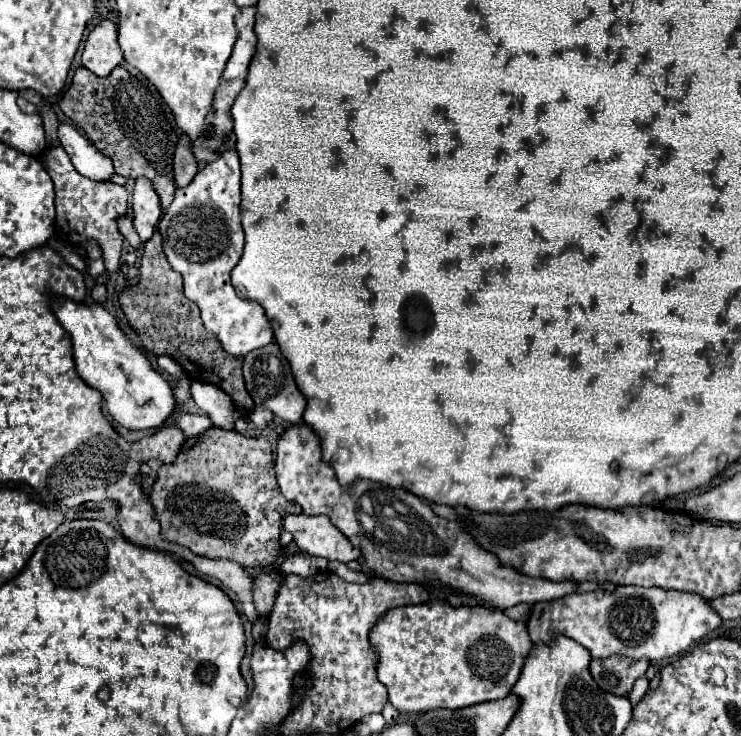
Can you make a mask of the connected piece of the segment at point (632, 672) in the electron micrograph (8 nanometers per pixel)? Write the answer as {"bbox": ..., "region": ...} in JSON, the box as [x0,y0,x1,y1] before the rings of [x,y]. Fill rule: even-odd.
{"bbox":[590,656,648,696],"region":[[[610,656],[606,660],[592,660],[590,672],[596,684],[614,696],[628,696],[634,682],[646,674],[648,660],[628,660],[622,656]]]}

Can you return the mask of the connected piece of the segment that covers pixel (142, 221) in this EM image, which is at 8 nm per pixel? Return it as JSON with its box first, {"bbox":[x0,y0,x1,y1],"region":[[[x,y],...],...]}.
{"bbox":[132,178,162,242],"region":[[[138,178],[132,194],[132,212],[134,212],[134,228],[142,242],[152,238],[154,226],[162,214],[158,194],[152,188],[148,178]]]}

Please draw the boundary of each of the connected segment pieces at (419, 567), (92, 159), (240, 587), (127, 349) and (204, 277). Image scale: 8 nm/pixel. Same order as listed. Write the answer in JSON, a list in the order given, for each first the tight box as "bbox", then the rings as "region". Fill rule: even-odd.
[{"bbox":[276,426,576,610],"region":[[[310,426],[288,428],[276,448],[276,478],[286,500],[302,506],[302,514],[324,514],[332,524],[362,552],[364,568],[380,578],[394,582],[440,582],[456,592],[478,598],[482,604],[506,610],[516,604],[536,604],[556,600],[576,590],[576,582],[552,582],[522,576],[480,548],[458,522],[438,518],[430,504],[410,492],[390,486],[358,480],[350,488],[342,488],[332,468],[322,460],[318,436]]]},{"bbox":[58,122,114,180],"region":[[[58,122],[58,140],[82,176],[92,180],[110,180],[114,174],[112,162],[100,154],[72,124]]]},{"bbox":[196,556,258,622],"region":[[[196,556],[196,568],[200,572],[206,572],[208,576],[218,578],[222,584],[226,584],[236,598],[240,600],[240,608],[242,612],[254,622],[258,620],[258,614],[254,610],[252,604],[252,578],[242,570],[240,564],[232,562],[232,560],[210,560],[210,558],[198,558]]]},{"bbox":[52,296,176,430],"region":[[[64,296],[52,298],[52,312],[72,338],[76,372],[90,388],[102,394],[108,414],[130,430],[160,428],[176,404],[172,388],[168,380],[152,368],[150,360],[124,336],[112,314],[98,304],[86,306]]]},{"bbox":[160,150,272,358],"region":[[[236,150],[224,152],[218,160],[198,170],[194,180],[176,190],[176,198],[160,218],[160,234],[170,266],[184,278],[184,294],[198,306],[206,332],[214,334],[222,348],[236,358],[272,342],[272,328],[264,308],[236,296],[230,272],[244,248],[240,224],[240,164]]]}]

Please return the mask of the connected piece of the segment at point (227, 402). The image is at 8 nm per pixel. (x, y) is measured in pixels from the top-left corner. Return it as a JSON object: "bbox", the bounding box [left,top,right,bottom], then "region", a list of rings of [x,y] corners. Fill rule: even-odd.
{"bbox":[192,382,234,430],"region":[[[192,382],[192,398],[196,406],[210,416],[212,424],[224,430],[234,430],[234,404],[232,400],[212,384]]]}

